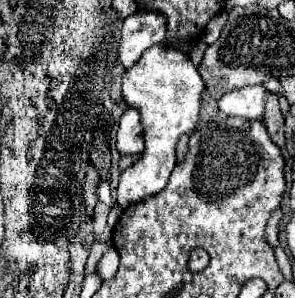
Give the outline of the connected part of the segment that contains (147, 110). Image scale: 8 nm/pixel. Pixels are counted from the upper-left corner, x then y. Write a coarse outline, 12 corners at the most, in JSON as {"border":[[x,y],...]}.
{"border":[[153,45],[123,75],[145,151],[117,205],[165,189],[205,85],[179,49]]}

